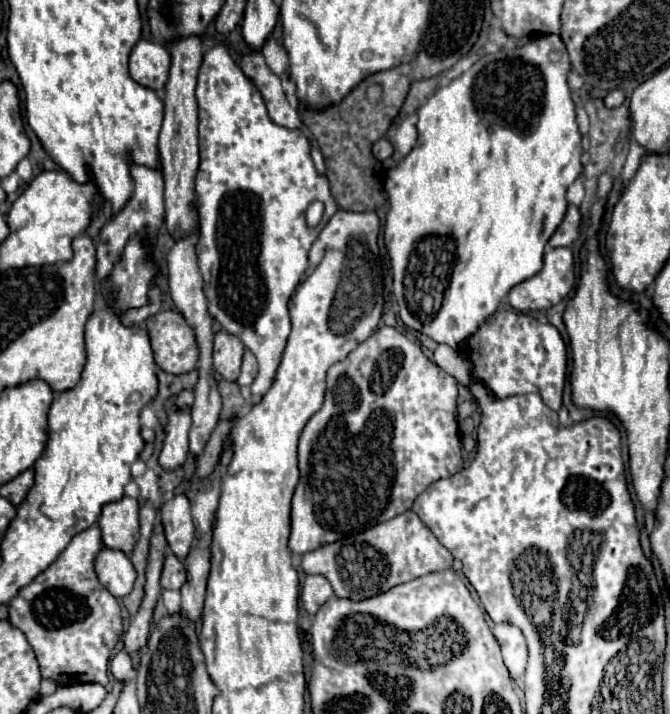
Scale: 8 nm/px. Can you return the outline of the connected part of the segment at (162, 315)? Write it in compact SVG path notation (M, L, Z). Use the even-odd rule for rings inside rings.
M162 310L150 316L144 326L152 342L154 362L160 370L184 374L196 368L196 338L180 312Z

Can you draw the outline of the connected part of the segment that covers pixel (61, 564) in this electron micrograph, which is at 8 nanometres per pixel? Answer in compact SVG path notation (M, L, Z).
M86 528L72 538L48 570L40 572L10 602L8 622L26 634L28 644L36 652L42 678L58 686L84 682L98 682L104 686L108 682L108 660L120 638L122 618L116 598L94 574L94 558L100 548L100 528Z

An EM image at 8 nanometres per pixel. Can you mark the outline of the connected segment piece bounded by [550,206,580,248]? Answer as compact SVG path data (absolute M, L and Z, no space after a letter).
M568 206L568 212L564 216L564 222L558 226L554 236L550 238L550 246L570 246L578 238L578 226L580 226L580 212L576 206Z

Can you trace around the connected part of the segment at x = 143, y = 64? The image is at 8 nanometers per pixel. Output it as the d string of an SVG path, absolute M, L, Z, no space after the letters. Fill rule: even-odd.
M140 40L130 54L130 76L156 92L164 90L170 76L168 48L152 40Z

